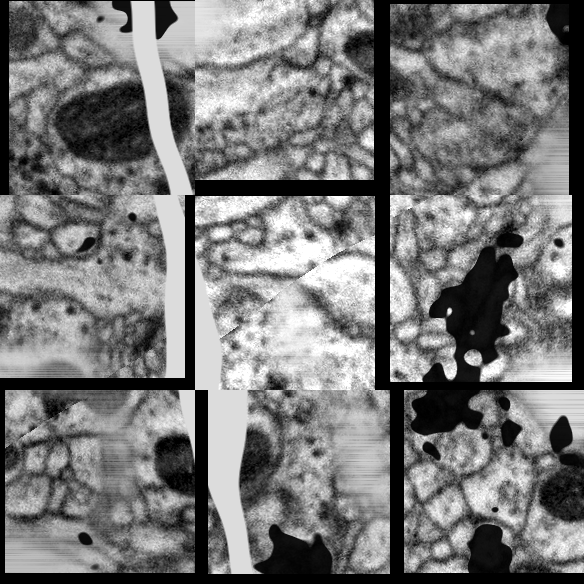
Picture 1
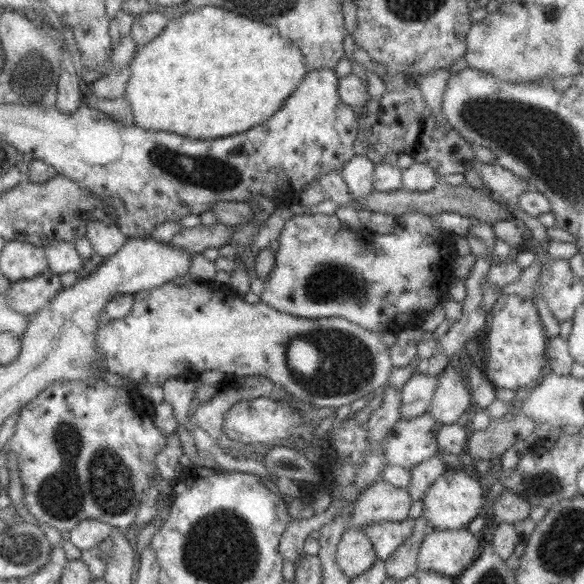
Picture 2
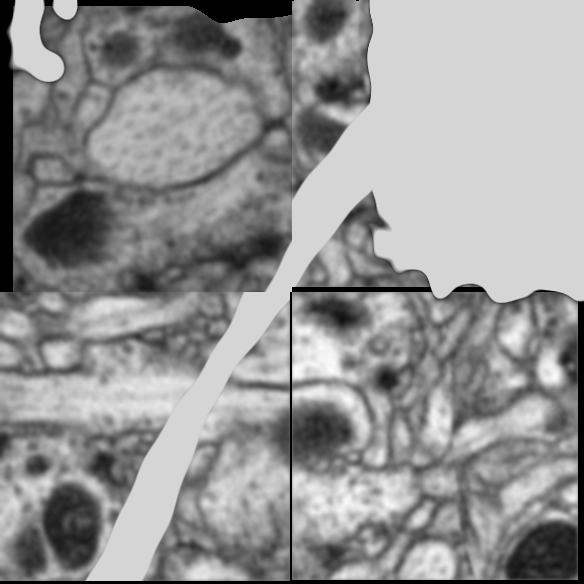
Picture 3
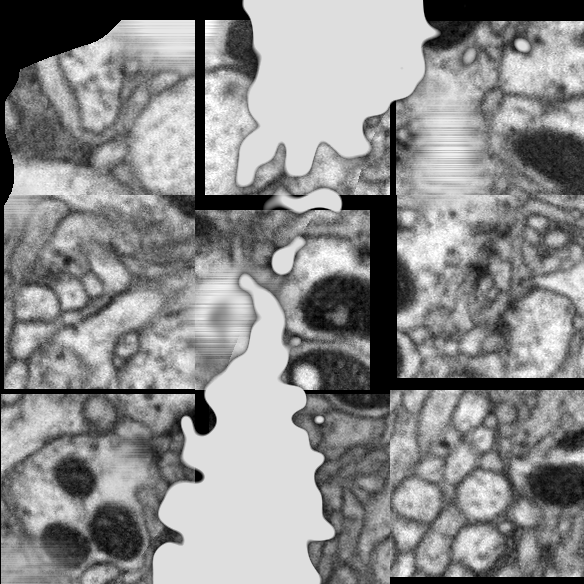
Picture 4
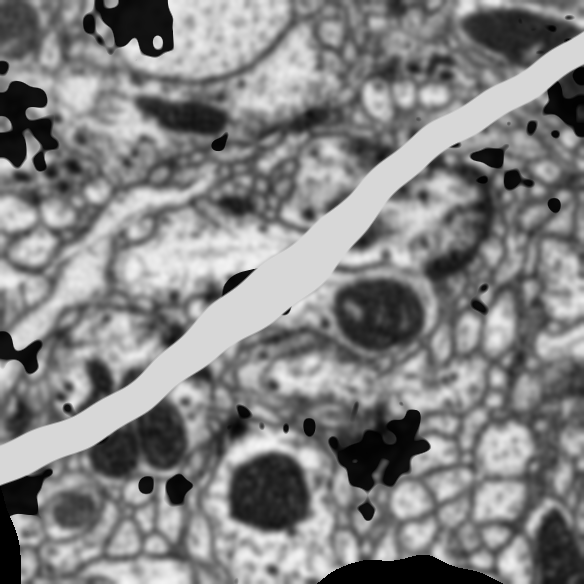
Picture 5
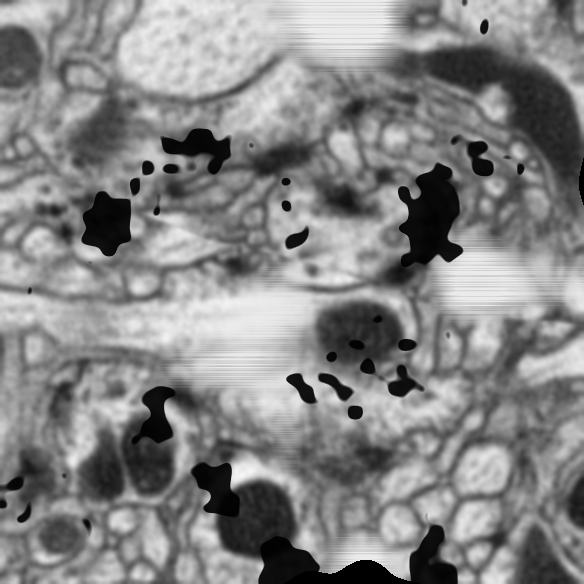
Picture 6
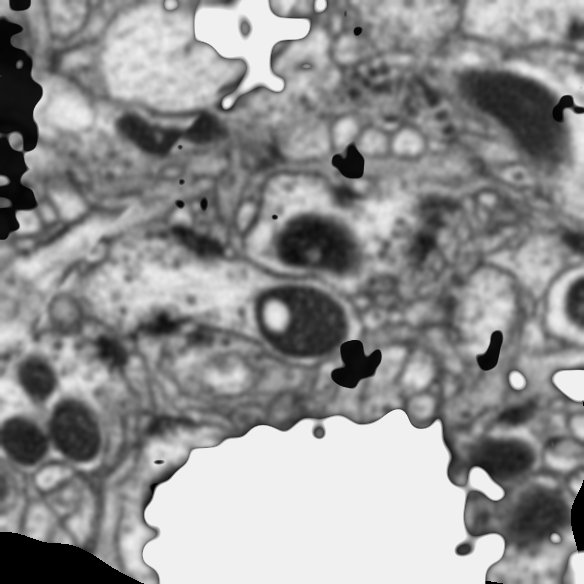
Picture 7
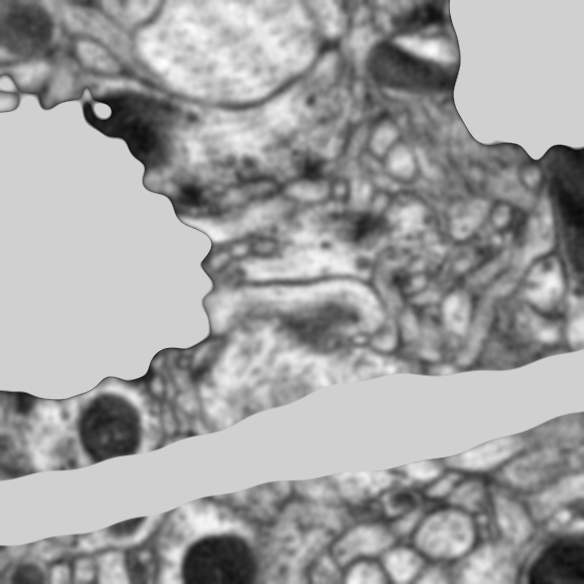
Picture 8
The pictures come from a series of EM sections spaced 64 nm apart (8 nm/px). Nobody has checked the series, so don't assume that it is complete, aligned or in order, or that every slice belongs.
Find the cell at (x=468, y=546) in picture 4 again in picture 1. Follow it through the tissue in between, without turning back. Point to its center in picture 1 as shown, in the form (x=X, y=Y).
(x=449, y=505)

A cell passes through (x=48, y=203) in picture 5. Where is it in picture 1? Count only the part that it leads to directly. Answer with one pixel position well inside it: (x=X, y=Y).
(x=37, y=209)

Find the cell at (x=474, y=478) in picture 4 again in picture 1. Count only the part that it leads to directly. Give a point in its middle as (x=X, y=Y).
(x=467, y=449)

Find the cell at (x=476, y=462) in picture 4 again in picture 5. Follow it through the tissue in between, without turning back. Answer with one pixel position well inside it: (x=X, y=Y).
(x=478, y=419)

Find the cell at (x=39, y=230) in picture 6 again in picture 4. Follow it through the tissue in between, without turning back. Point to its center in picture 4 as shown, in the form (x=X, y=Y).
(x=34, y=303)

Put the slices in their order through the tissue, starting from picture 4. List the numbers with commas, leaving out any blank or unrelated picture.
4, 7, 2, 5, 6, 3, 8, 1

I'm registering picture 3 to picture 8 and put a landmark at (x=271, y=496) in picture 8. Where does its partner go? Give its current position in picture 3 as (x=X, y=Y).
(x=259, y=543)

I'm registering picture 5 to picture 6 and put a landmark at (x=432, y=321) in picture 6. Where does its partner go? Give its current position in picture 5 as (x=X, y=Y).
(x=451, y=301)

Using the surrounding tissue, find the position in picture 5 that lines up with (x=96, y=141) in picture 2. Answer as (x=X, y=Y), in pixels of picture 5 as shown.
(x=79, y=90)

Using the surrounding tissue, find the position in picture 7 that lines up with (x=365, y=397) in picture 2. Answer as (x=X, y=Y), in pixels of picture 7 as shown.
(x=336, y=359)

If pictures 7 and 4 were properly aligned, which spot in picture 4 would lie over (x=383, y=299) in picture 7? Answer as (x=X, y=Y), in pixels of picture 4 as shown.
(x=440, y=330)

